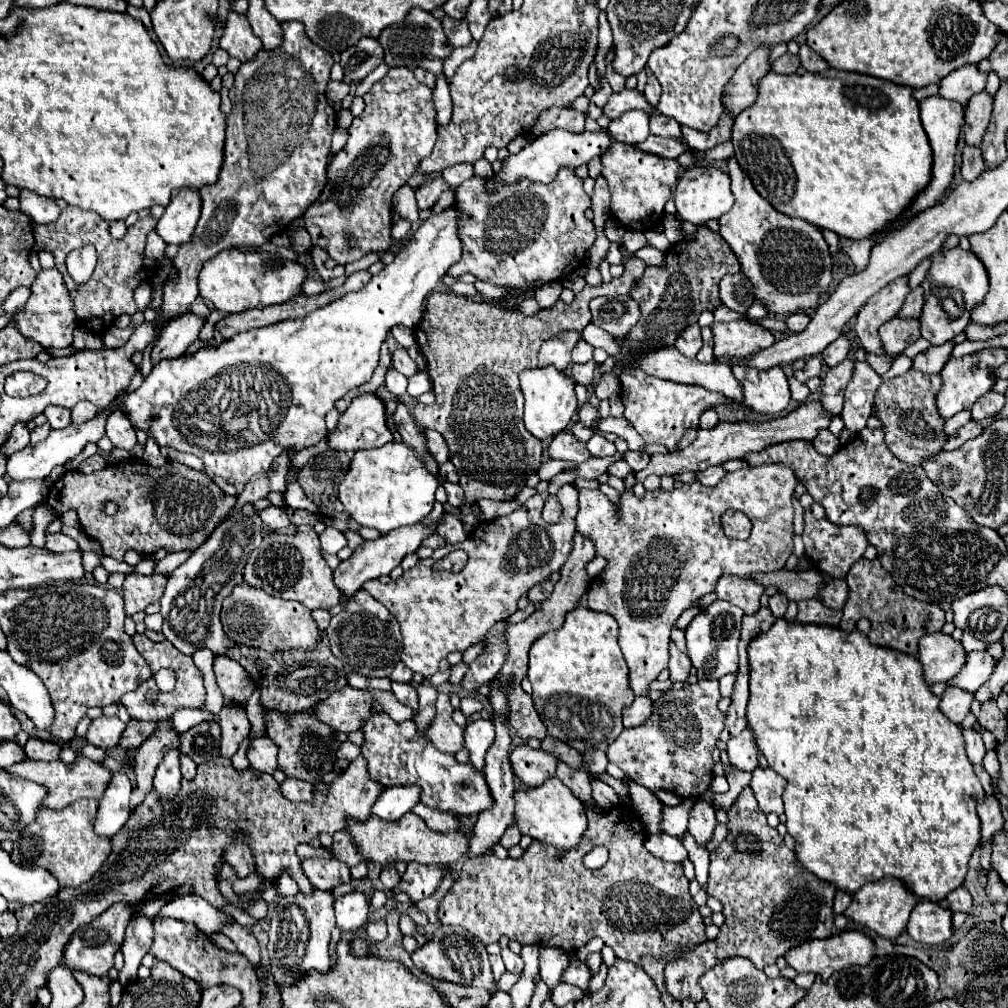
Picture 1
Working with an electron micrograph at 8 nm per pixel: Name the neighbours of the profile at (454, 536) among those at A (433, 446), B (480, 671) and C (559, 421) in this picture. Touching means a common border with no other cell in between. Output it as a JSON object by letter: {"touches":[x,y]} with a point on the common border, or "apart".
{"A":"apart","B":"apart","C":"apart"}

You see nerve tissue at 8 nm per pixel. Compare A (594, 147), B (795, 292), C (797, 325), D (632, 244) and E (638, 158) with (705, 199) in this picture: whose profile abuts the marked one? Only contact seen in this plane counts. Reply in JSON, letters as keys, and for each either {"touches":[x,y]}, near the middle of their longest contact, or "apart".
{"A":"apart","B":{"touches":[732,194]},"C":"apart","D":"apart","E":{"touches":[676,183]}}

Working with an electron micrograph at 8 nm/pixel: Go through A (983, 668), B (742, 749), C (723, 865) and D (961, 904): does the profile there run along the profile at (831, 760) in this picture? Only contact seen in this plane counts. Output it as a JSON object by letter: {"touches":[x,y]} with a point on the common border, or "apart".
{"A":{"touches":[959,670]},"B":{"touches":[755,740]},"C":{"touches":[813,873]},"D":{"touches":[953,890]}}

